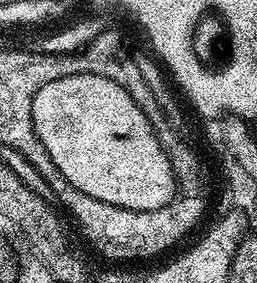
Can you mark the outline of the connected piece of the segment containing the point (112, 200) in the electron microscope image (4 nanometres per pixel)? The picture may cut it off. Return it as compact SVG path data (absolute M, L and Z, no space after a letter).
M83 73L43 85L33 98L33 128L65 180L111 207L159 209L178 194L169 151L161 148L158 132L131 93L107 77Z

